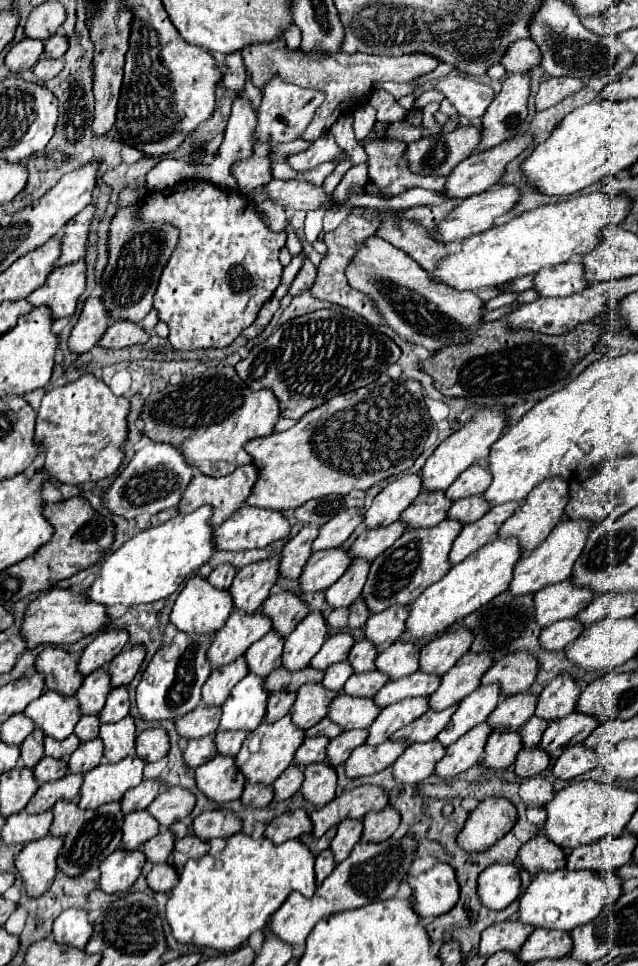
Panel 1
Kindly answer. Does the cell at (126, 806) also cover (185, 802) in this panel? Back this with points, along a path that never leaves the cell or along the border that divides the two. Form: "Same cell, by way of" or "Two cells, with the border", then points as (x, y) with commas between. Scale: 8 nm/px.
Two cells, with the border (147, 810), (147, 807), (149, 807), (149, 805), (155, 800), (155, 797), (157, 797), (159, 791), (162, 790), (163, 787)

